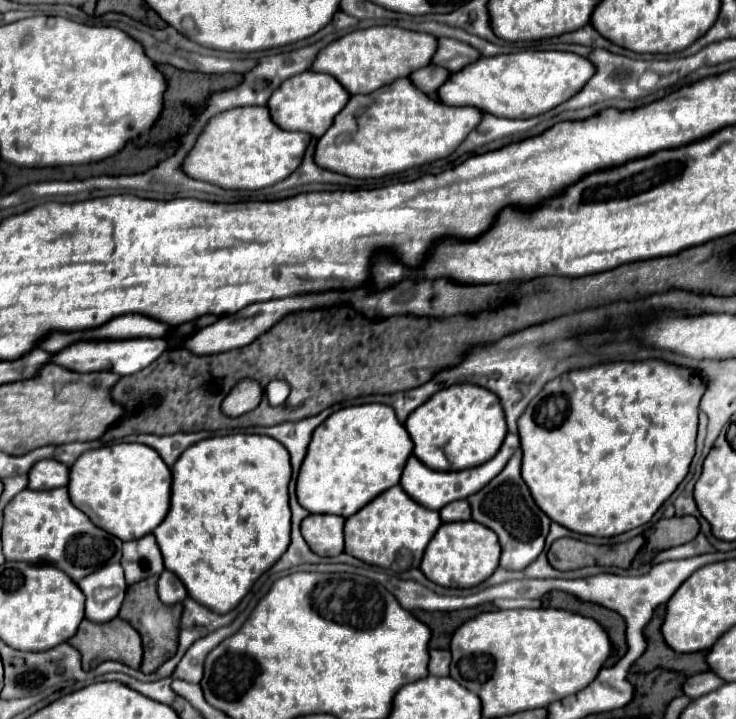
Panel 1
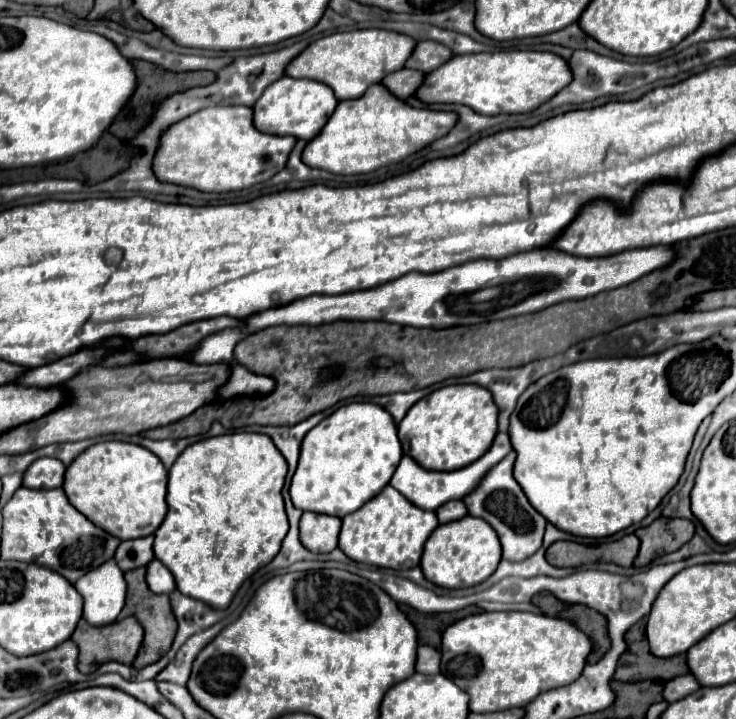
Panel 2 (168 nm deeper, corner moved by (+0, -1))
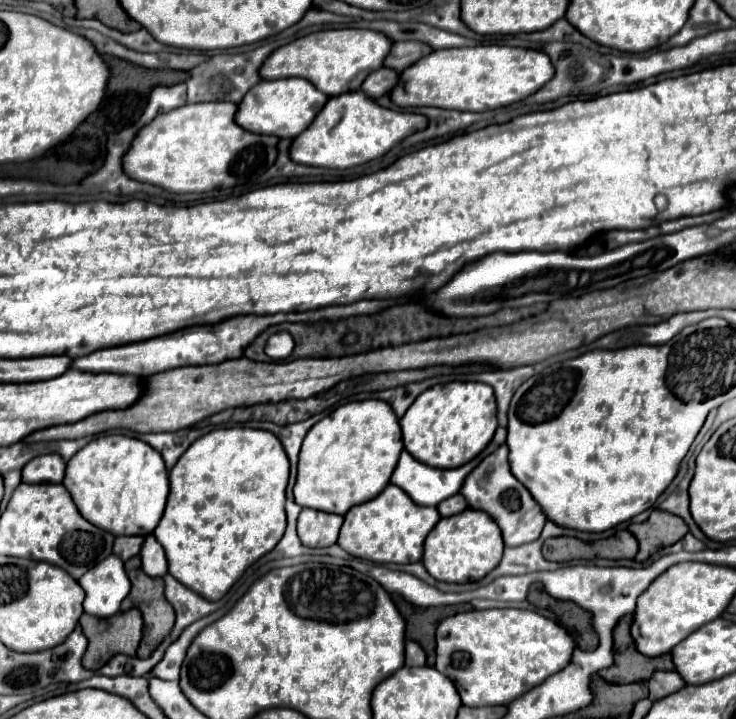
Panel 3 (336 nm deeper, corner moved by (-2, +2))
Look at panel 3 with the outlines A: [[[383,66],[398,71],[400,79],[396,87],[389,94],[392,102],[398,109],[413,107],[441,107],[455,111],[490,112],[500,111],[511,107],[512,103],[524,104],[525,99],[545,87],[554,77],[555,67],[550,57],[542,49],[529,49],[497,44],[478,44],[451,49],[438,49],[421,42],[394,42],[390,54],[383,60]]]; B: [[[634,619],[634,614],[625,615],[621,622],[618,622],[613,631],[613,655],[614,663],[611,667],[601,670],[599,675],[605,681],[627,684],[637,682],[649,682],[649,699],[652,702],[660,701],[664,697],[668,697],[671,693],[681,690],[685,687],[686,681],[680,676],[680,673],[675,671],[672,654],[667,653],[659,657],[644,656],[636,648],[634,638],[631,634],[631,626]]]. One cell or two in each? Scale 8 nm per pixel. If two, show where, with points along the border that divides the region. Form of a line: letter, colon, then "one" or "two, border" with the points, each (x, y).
A: two, border (434, 49), (430, 54), (422, 56), (400, 73)
B: two, border (674, 670), (657, 670), (649, 681)

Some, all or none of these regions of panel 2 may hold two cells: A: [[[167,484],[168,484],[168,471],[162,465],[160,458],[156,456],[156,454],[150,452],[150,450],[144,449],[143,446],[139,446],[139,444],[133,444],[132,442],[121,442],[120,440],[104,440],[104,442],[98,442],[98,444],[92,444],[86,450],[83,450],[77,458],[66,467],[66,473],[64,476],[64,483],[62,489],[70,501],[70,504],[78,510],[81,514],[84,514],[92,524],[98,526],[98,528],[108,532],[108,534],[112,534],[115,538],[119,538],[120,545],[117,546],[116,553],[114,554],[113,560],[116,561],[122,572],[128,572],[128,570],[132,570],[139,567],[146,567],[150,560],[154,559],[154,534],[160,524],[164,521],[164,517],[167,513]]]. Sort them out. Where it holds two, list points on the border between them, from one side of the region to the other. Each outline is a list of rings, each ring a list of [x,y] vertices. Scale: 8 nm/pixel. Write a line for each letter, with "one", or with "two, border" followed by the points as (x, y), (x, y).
A: two, border (153, 535), (150, 534), (144, 537), (120, 541)

